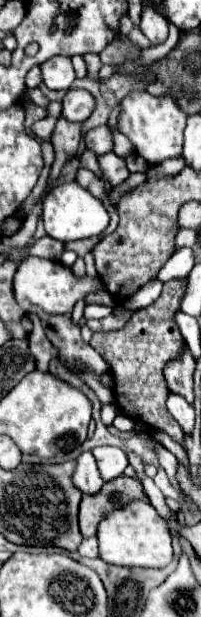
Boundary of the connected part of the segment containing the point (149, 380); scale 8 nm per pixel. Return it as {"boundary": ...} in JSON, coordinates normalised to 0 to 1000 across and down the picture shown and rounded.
{"boundary":[[[910,452],[831,455],[811,462],[801,481],[741,498],[682,501],[612,533],[552,540],[463,540],[453,549],[453,562],[502,572],[502,579],[542,588],[542,605],[562,608],[562,643],[602,669],[652,676],[662,682],[711,686],[751,699],[831,702],[881,721],[910,721],[920,702],[821,660],[841,630],[811,614],[811,595],[910,566],[910,546],[881,524],[861,520],[871,504],[891,504],[891,488],[910,475]]]}

